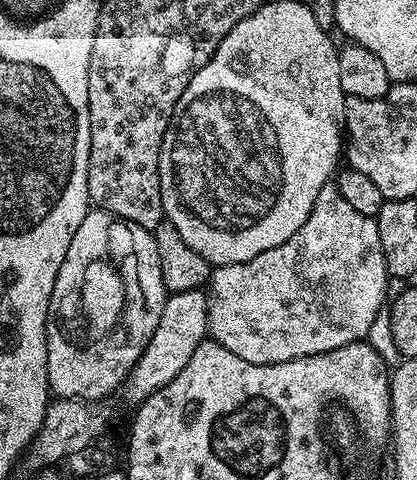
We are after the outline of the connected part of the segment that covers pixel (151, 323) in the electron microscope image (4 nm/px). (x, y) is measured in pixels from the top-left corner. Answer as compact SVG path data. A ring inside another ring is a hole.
M90 210L83 222L79 222L71 246L67 246L67 258L63 258L59 278L55 278L55 290L51 290L49 321L45 327L50 393L85 401L85 380L113 380L111 352L133 352L133 344L141 336L150 339L155 334L166 295L153 232L110 212Z

